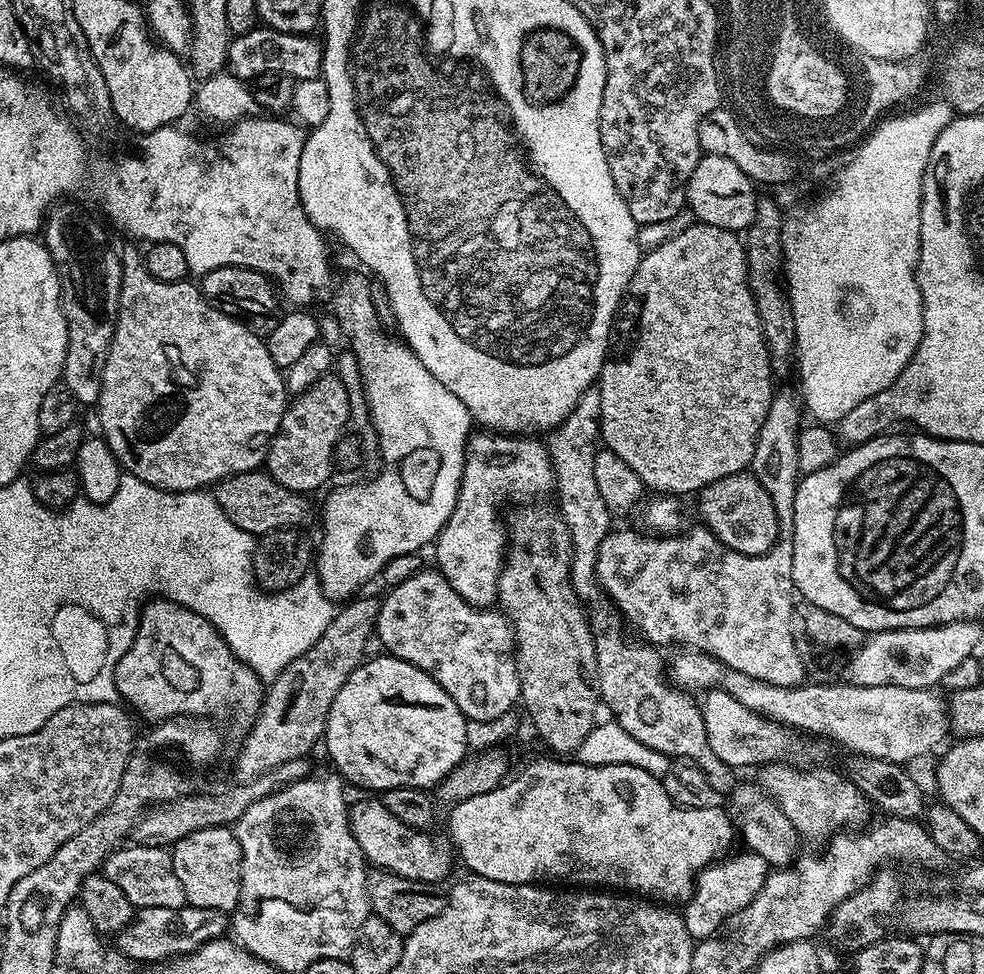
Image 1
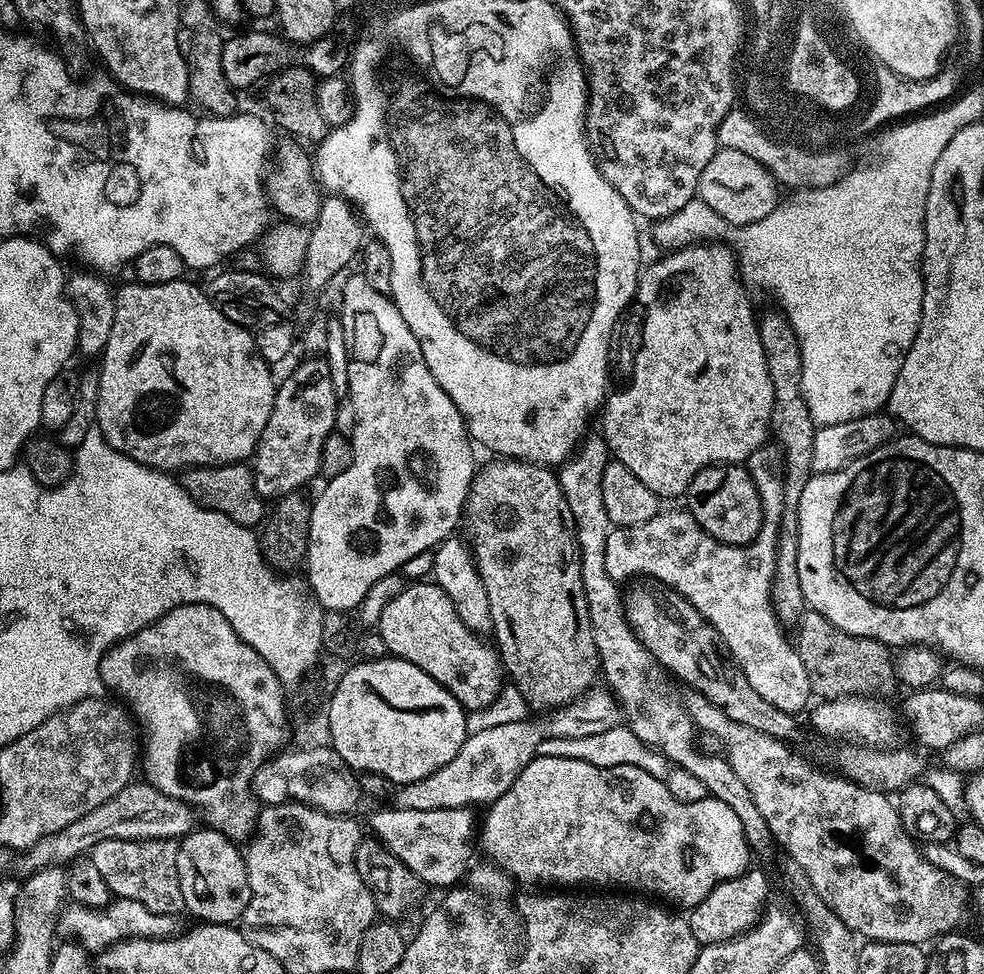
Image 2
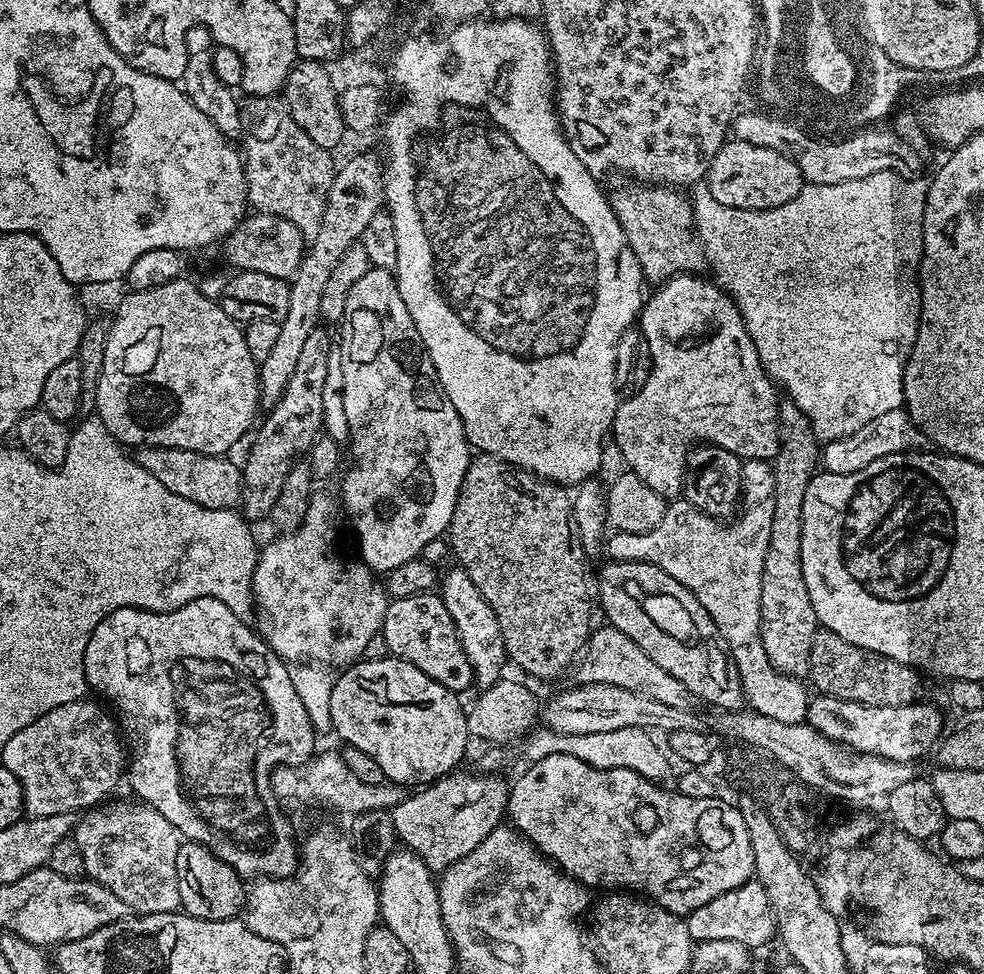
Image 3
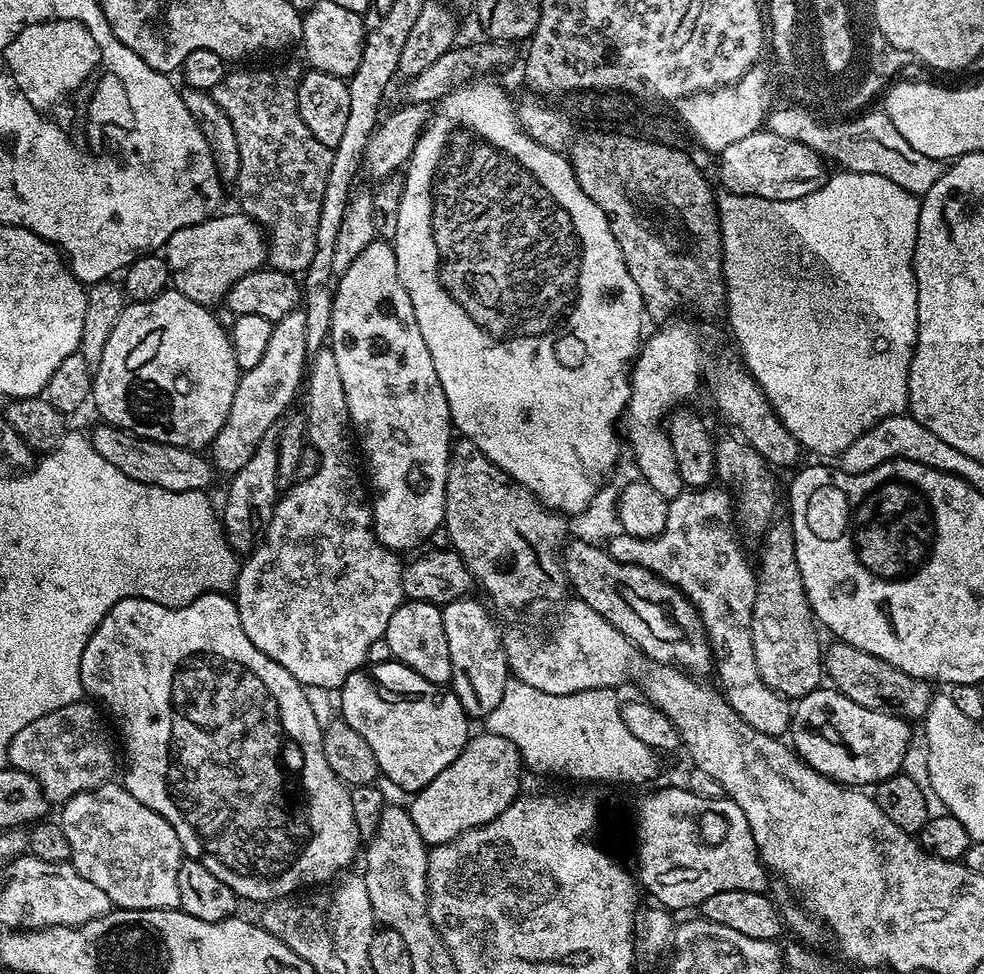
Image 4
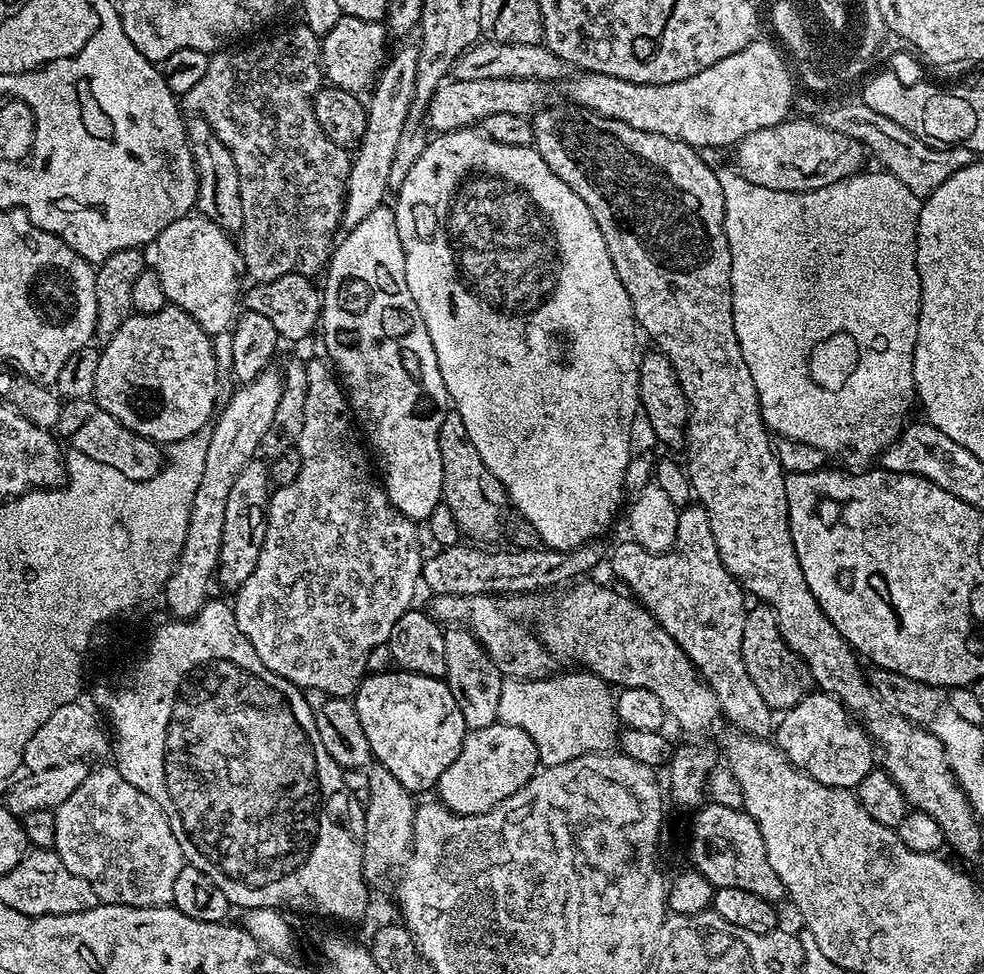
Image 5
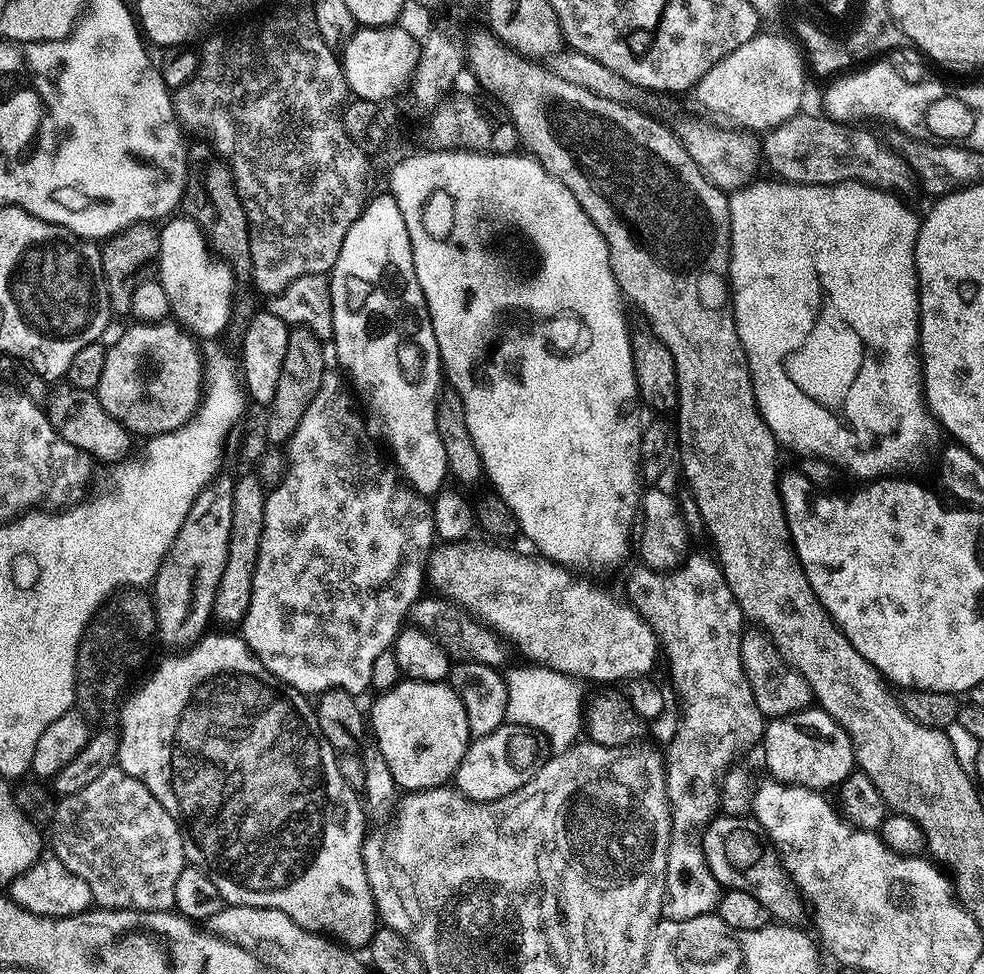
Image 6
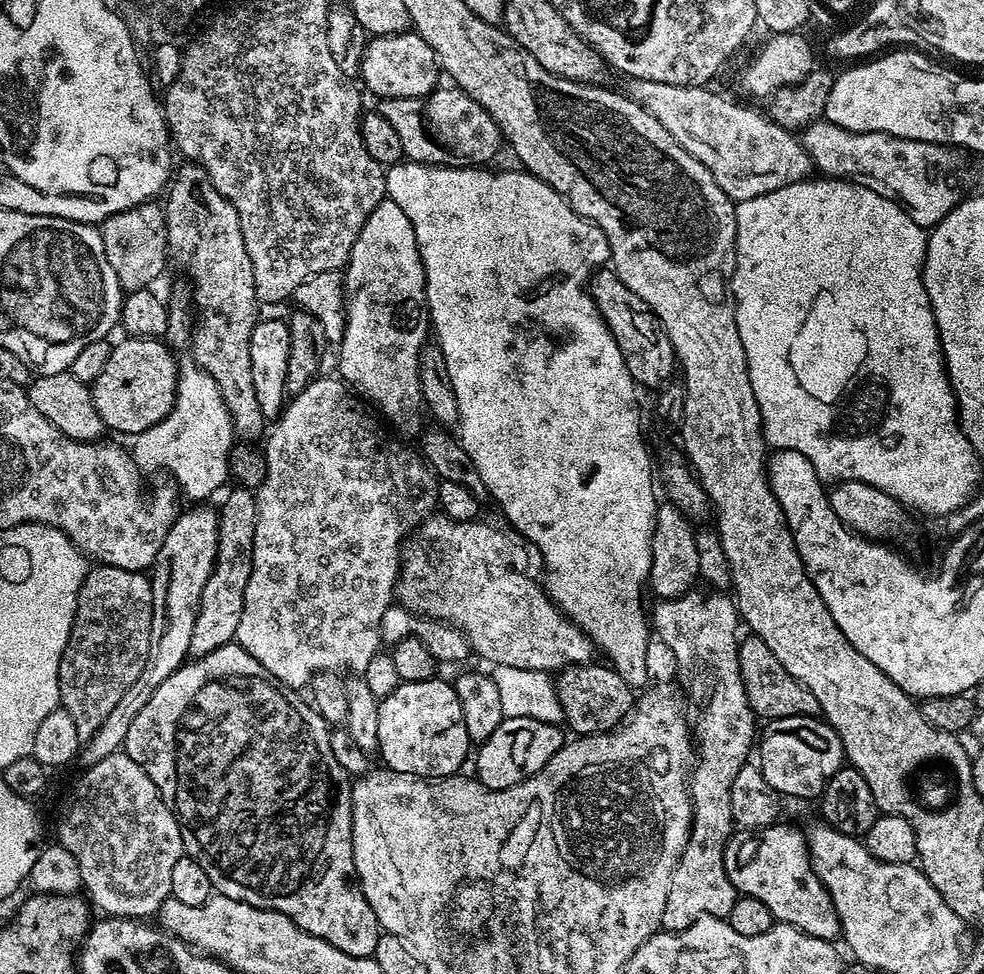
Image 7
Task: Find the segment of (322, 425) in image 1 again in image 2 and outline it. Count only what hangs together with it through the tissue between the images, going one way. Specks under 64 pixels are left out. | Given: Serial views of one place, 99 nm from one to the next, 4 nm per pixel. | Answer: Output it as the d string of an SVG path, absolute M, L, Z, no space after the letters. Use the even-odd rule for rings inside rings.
M304 358L304 361L283 381L279 381L276 389L274 410L270 414L270 422L266 422L266 430L262 430L262 438L256 443L254 453L254 475L256 489L265 498L279 498L288 492L303 489L312 479L320 476L322 462L322 442L337 427L336 400L338 394L334 390L334 382L330 378L330 366L324 358Z

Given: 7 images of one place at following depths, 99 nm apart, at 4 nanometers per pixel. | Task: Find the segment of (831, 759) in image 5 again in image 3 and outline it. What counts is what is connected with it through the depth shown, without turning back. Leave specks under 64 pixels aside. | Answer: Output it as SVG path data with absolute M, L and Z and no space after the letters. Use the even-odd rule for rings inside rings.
M816 694L809 699L806 723L821 732L827 740L843 744L853 752L890 758L894 762L916 762L919 761L919 756L924 756L927 752L929 755L935 749L945 731L946 723L940 717L940 712L941 709L931 702L902 706L866 706L862 702Z

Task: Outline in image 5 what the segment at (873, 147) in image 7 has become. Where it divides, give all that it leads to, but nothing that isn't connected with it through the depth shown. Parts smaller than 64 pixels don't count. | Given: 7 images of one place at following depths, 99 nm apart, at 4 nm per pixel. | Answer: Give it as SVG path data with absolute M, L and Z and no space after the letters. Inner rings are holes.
M789 118L780 124L758 130L740 141L735 149L740 159L739 175L766 190L782 190L799 194L830 186L855 177L865 167L866 149L854 138L838 134L815 119Z

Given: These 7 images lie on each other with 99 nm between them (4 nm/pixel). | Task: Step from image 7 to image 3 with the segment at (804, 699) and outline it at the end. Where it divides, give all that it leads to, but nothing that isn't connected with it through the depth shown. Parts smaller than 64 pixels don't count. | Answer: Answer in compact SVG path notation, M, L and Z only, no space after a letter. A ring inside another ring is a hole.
M793 400L779 401L778 410L778 450L772 457L772 477L774 478L774 518L770 521L770 540L766 546L766 560L762 562L762 602L760 603L760 633L762 650L772 665L788 676L807 677L810 642L818 630L814 602L806 590L806 578L802 578L802 502L806 496L806 486L818 468L818 441L810 426L810 420Z

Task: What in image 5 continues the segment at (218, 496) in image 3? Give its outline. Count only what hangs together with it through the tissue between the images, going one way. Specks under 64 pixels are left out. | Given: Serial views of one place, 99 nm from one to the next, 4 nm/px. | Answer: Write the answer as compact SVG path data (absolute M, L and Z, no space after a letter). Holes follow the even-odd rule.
M95 399L64 400L61 403L61 416L54 427L59 439L66 442L73 452L86 454L86 458L94 458L94 462L102 462L102 466L114 466L118 474L137 482L154 479L160 469L165 467L166 456L161 445L147 440L137 432L131 432L114 414L106 414Z

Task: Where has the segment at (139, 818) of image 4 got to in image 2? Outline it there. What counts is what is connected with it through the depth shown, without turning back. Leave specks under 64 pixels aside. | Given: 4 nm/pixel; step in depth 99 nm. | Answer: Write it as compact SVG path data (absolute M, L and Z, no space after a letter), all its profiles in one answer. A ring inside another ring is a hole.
M103 840L93 846L90 855L113 897L142 902L142 906L158 914L175 916L184 912L182 886L178 886L177 847L174 840Z

